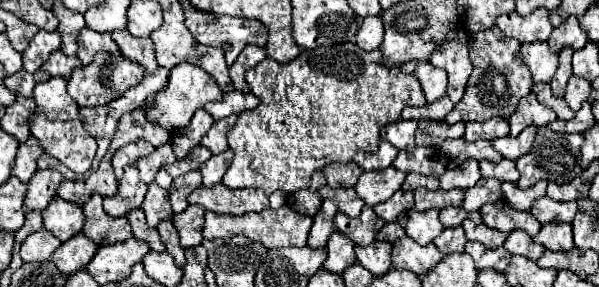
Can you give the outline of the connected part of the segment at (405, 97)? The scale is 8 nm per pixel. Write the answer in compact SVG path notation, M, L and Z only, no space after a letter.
M340 44L340 46L332 46L332 48L326 48L326 46L318 46L318 48L312 48L312 50L302 50L302 54L298 58L294 58L292 62L286 62L286 64L280 64L276 60L264 60L260 62L258 66L254 66L248 74L246 74L246 82L252 90L254 96L260 98L260 104L258 108L254 110L248 110L248 112L242 112L234 124L234 128L228 132L228 146L230 150L234 152L234 160L230 164L230 168L226 170L224 174L224 180L226 180L226 186L228 188L260 188L264 190L268 196L276 190L284 190L288 194L294 194L296 190L308 186L308 182L312 180L312 174L318 172L322 166L326 164L332 164L332 162L348 162L356 156L358 150L362 152L376 152L378 146L380 146L380 130L386 126L386 124L392 124L392 122L398 122L400 120L400 114L404 110L404 106L424 106L426 104L426 98L422 94L422 88L420 88L420 82L416 76L412 74L404 74L400 68L386 68L384 64L380 64L380 50L374 50L374 52L364 52L360 50L356 44Z

